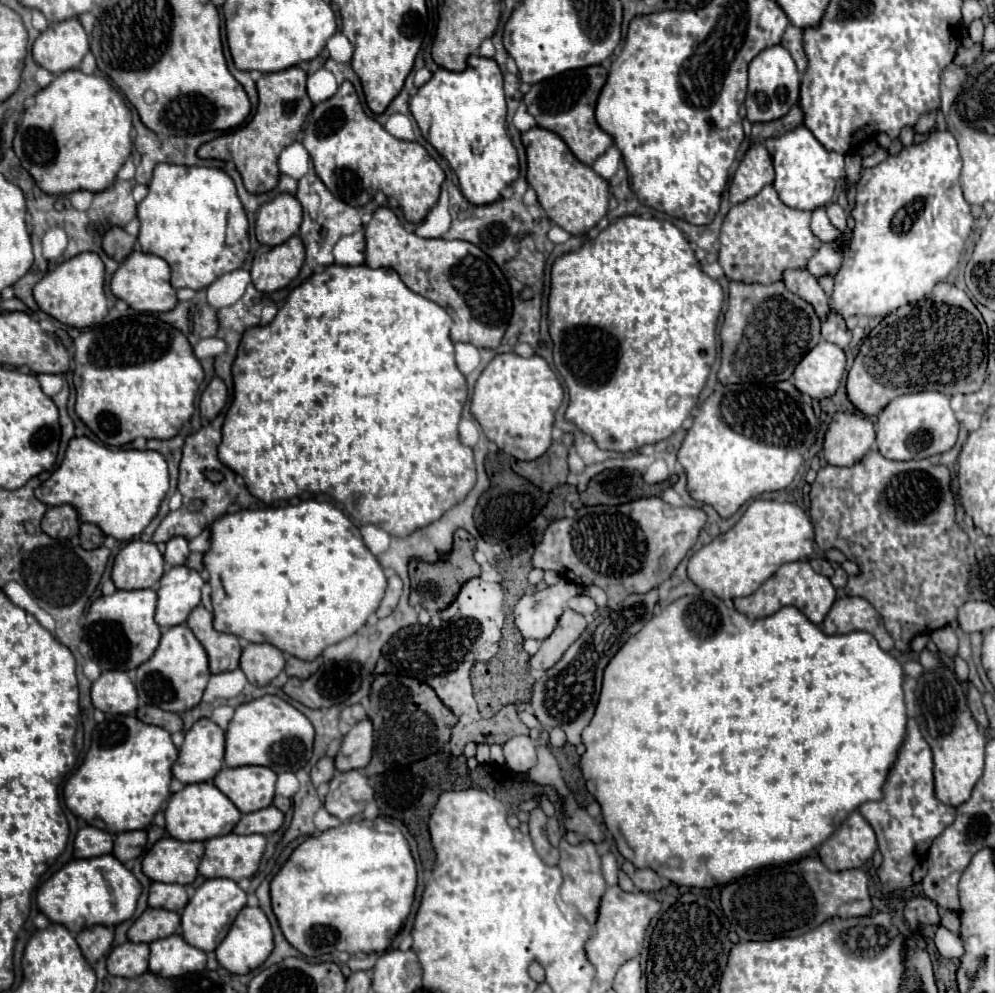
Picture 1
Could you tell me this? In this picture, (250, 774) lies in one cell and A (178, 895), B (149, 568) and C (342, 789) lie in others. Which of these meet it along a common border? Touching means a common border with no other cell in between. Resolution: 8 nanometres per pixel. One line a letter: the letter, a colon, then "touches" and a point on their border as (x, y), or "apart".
A: apart
B: apart
C: apart

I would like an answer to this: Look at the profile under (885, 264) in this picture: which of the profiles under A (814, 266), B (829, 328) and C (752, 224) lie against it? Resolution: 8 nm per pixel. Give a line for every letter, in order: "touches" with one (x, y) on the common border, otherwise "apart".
A: touches (841, 263)
B: touches (835, 311)
C: touches (793, 269)

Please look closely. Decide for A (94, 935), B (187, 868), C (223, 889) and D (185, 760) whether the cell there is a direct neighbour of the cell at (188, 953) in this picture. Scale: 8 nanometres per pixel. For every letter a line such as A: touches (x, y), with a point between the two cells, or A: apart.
A: apart
B: apart
C: touches (191, 944)
D: apart

